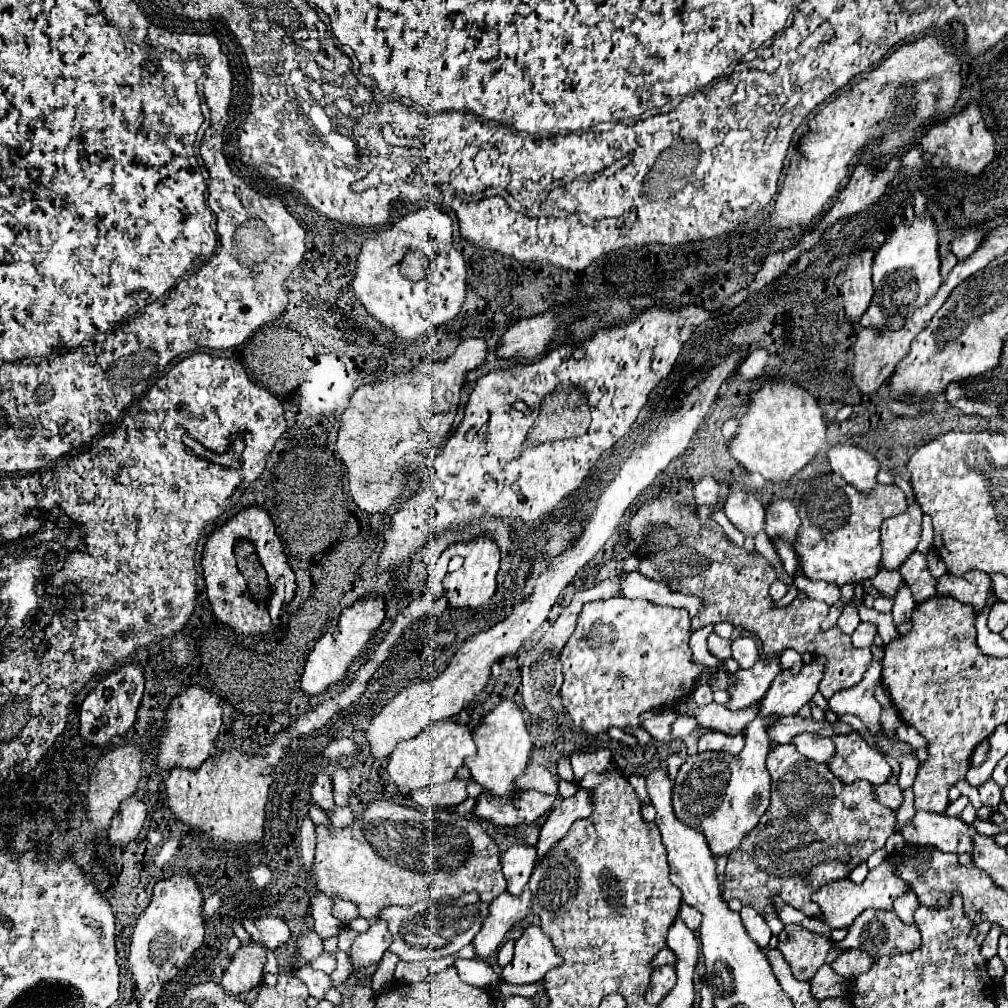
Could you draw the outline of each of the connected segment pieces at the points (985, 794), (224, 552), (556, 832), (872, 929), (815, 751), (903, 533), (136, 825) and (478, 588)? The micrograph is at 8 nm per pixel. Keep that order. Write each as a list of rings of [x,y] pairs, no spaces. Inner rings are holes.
[[[988,780],[978,790],[980,790],[980,798],[982,798],[984,806],[988,806],[988,802],[998,802],[998,790],[1000,790],[1000,786],[994,780]]]
[[[250,506],[244,508],[242,512],[238,512],[236,516],[232,516],[224,526],[220,526],[218,530],[214,530],[204,546],[202,552],[202,568],[204,568],[204,580],[206,580],[206,592],[208,592],[208,600],[214,608],[214,614],[218,620],[222,620],[224,624],[228,624],[230,628],[234,628],[240,634],[268,634],[274,630],[274,624],[266,612],[266,608],[262,604],[256,604],[246,588],[246,580],[240,574],[238,566],[236,566],[236,558],[234,558],[234,544],[240,538],[248,538],[258,552],[258,558],[268,574],[268,582],[274,584],[276,580],[284,580],[286,584],[286,596],[284,596],[284,608],[286,604],[292,600],[294,596],[294,572],[288,566],[288,560],[284,556],[284,546],[276,536],[274,524],[268,516],[266,510],[262,510],[260,506]]]
[[[578,790],[574,796],[560,800],[558,806],[554,806],[554,810],[548,814],[542,830],[540,830],[540,838],[538,838],[538,856],[536,856],[536,864],[540,864],[544,860],[544,856],[556,846],[556,842],[560,842],[560,838],[564,838],[564,834],[568,834],[568,830],[572,828],[572,824],[580,818],[588,818],[584,814],[592,812],[592,800],[590,800],[590,790]]]
[[[866,910],[848,928],[848,936],[840,944],[862,950],[870,958],[894,956],[918,950],[920,932],[916,924],[904,926],[898,918],[890,918],[890,910]]]
[[[798,734],[798,738],[794,738],[792,744],[798,748],[800,754],[804,754],[814,762],[828,762],[836,750],[830,738],[816,736],[816,734]]]
[[[912,502],[900,514],[886,518],[882,524],[882,566],[900,570],[904,560],[916,550],[922,534],[922,510]]]
[[[138,794],[128,796],[122,804],[118,814],[112,820],[112,828],[108,830],[110,842],[114,846],[126,846],[130,844],[138,832],[142,830],[146,820],[146,804]]]
[[[478,534],[474,540],[464,540],[450,544],[442,556],[436,562],[436,568],[432,570],[432,578],[428,580],[428,588],[434,596],[438,598],[448,598],[448,604],[454,608],[478,608],[486,604],[494,592],[496,592],[496,572],[498,572],[498,562],[500,562],[500,550],[494,538],[488,538],[484,534]],[[454,556],[462,556],[464,564],[456,570],[450,572],[448,564]],[[492,576],[492,578],[490,578]]]

